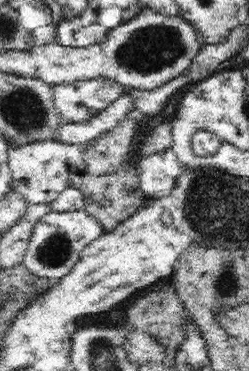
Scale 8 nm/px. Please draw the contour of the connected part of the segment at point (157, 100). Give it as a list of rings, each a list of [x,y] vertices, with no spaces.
[[[185,74],[154,90],[141,90],[133,86],[123,86],[122,93],[133,103],[136,115],[156,117],[167,104],[175,91],[185,86]]]

